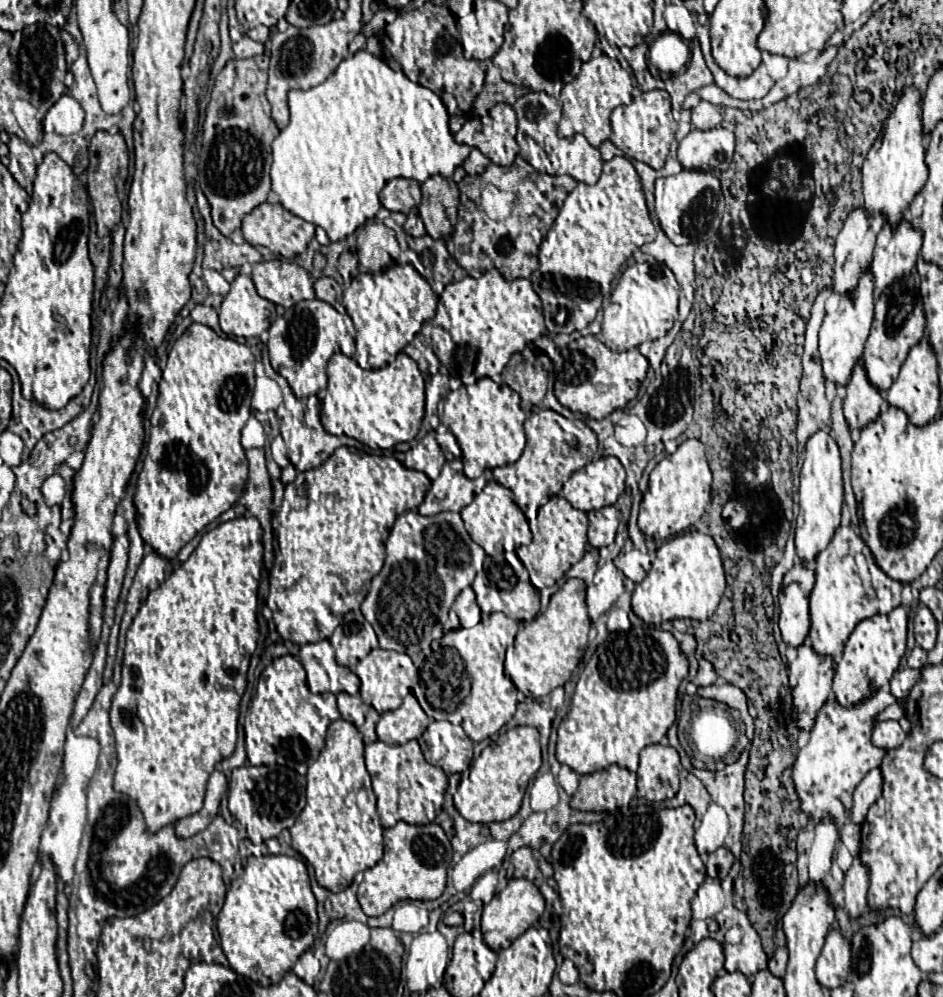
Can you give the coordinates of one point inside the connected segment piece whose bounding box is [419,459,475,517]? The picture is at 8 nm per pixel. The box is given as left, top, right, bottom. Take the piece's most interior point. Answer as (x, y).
(451, 491)

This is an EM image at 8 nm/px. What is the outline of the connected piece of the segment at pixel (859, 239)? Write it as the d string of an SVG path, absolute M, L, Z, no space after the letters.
M857 207L853 209L845 223L843 223L843 229L839 231L837 235L837 241L835 241L835 273L833 273L833 289L837 293L849 293L855 289L857 285L857 279L861 277L863 269L869 267L871 259L873 259L873 249L875 249L875 239L877 239L877 233L881 231L885 223L885 215L877 213L873 217L869 217L865 213L865 209Z

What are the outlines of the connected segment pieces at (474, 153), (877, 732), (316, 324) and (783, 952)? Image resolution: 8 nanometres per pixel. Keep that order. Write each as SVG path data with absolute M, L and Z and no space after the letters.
M471 149L469 157L463 163L463 169L469 175L481 175L481 171L485 171L485 167L489 165L489 159L479 151L479 149Z
M883 721L883 723L877 723L873 729L873 745L881 747L885 751L901 747L905 737L907 735L897 721Z
M313 299L295 303L285 315L277 317L269 327L269 357L271 367L287 379L289 387L293 389L295 397L305 399L319 389L327 387L327 361L333 353L341 352L346 356L355 353L355 331L351 318L348 315L348 325L345 325L346 315L337 313L329 303Z
M777 947L777 951L769 959L769 971L773 975L777 975L777 977L783 977L785 975L785 967L787 967L787 959L789 959L787 947Z

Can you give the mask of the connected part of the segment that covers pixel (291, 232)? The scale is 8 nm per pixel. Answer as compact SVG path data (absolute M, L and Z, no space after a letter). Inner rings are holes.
M263 203L259 207L255 207L249 215L243 217L243 237L247 243L251 245L263 245L267 247L271 253L277 253L281 257L297 257L299 253L303 253L307 249L307 243L313 239L315 235L315 225L295 217L293 213L285 211L285 207L281 205L269 205L269 203Z

